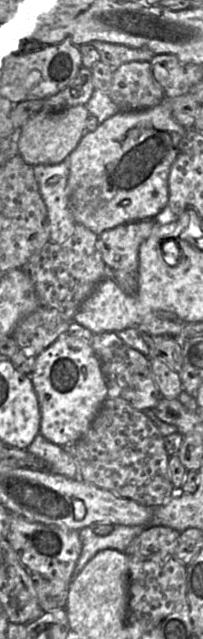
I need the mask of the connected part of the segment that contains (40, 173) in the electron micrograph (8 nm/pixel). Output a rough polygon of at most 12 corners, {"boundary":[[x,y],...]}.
{"boundary":[[66,159],[34,166],[50,242],[75,228],[65,194]]}

